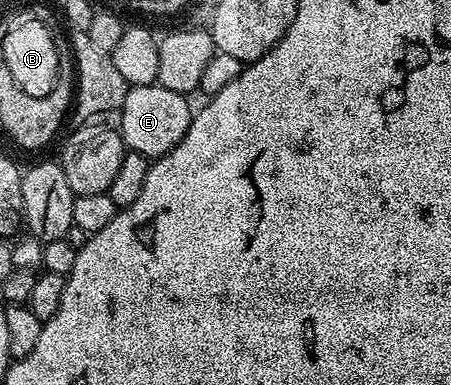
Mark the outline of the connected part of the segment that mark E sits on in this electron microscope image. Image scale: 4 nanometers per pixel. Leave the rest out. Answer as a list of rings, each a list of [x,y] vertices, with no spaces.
[[[157,83],[143,87],[130,87],[121,105],[122,118],[119,132],[127,151],[135,151],[145,159],[159,159],[168,155],[188,133],[188,125],[192,118],[191,100],[187,96],[176,93],[172,89],[159,87]]]

